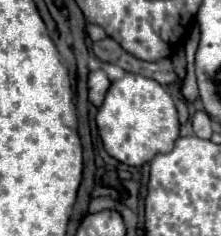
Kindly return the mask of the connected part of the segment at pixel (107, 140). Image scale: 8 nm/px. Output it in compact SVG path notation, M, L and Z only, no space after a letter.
M127 74L111 84L103 106L97 112L97 128L109 156L127 166L143 166L157 154L165 154L173 148L181 126L175 102L161 84L145 76Z

